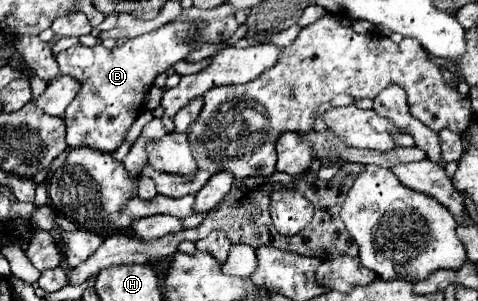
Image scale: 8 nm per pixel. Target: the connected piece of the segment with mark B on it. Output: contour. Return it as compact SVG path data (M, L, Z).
M180 16L160 30L126 40L112 50L104 48L102 44L92 48L78 44L56 54L54 58L60 66L60 72L76 78L82 84L64 116L68 128L68 146L88 146L102 152L114 152L124 142L128 128L144 110L144 98L154 84L154 78L188 56L194 40L200 36L198 30L202 26L204 22Z

